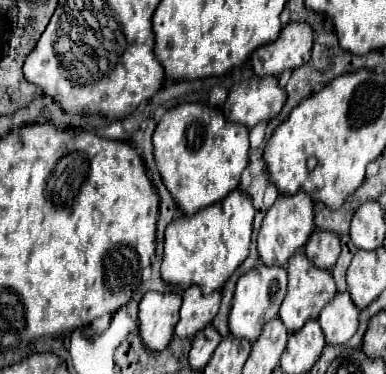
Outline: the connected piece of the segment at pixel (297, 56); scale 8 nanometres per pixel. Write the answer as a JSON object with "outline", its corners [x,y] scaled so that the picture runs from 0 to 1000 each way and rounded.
{"outline":[[[751,59],[731,75],[725,96],[663,128],[648,150],[653,187],[668,203],[725,203],[736,187],[762,187],[803,160],[813,118],[813,80],[793,59]]]}

